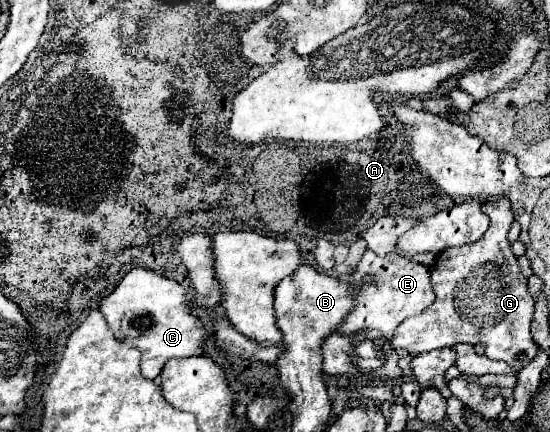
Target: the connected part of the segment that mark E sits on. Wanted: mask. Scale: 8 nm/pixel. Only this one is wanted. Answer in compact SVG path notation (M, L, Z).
M366 250L366 254L362 256L358 268L352 274L352 282L358 288L358 304L346 316L346 320L342 322L342 326L338 328L344 334L352 334L352 332L358 332L358 330L364 330L364 328L376 328L386 338L392 338L396 326L402 320L406 320L412 314L420 314L422 310L426 310L434 302L434 290L432 290L432 284L430 284L430 268L424 266L424 264L412 262L412 260L408 260L408 258L404 258L404 256L396 254L396 252L392 252L388 256L378 256L372 250Z

